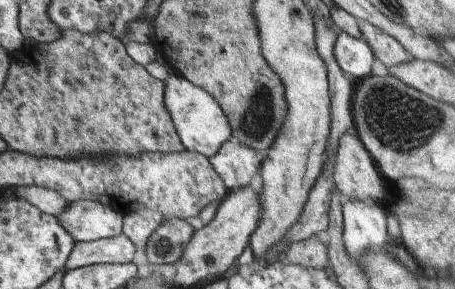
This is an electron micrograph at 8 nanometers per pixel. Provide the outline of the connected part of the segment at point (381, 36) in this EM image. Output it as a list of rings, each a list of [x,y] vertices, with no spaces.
[[[358,21],[359,33],[369,45],[372,55],[387,69],[411,60],[410,54],[398,42],[380,28]]]

